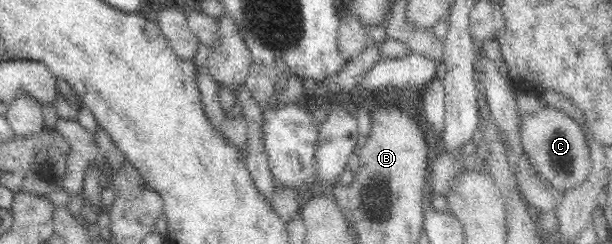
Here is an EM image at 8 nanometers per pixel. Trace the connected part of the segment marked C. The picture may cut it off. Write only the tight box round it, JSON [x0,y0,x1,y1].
[522,105,591,193]

